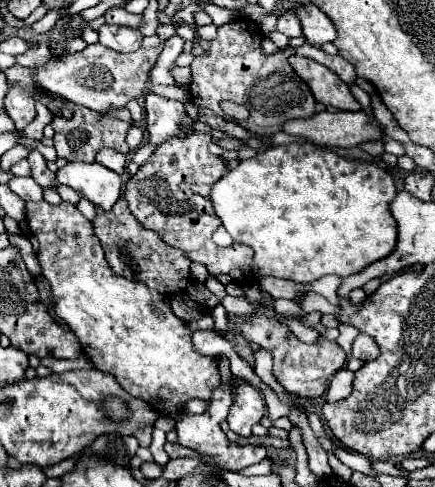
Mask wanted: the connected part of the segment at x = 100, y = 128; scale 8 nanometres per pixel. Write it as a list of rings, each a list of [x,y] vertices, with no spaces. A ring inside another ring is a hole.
[[[71,103],[71,117],[63,117],[63,115],[55,115],[51,125],[55,129],[55,137],[53,137],[53,147],[57,151],[59,157],[67,159],[67,161],[83,161],[83,163],[93,163],[95,155],[103,149],[115,149],[119,153],[129,153],[129,147],[125,143],[125,135],[131,127],[131,123],[119,121],[117,117],[111,115],[103,115],[103,113],[95,113],[91,109],[85,109],[81,105]]]

